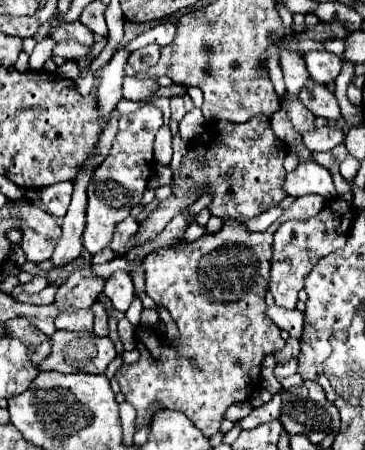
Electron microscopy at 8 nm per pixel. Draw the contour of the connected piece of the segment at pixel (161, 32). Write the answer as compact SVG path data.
M167 20L167 22L157 24L155 28L139 34L137 38L134 38L127 44L127 50L132 53L141 48L141 46L151 44L151 42L157 42L159 46L167 46L173 38L175 38L175 20Z

